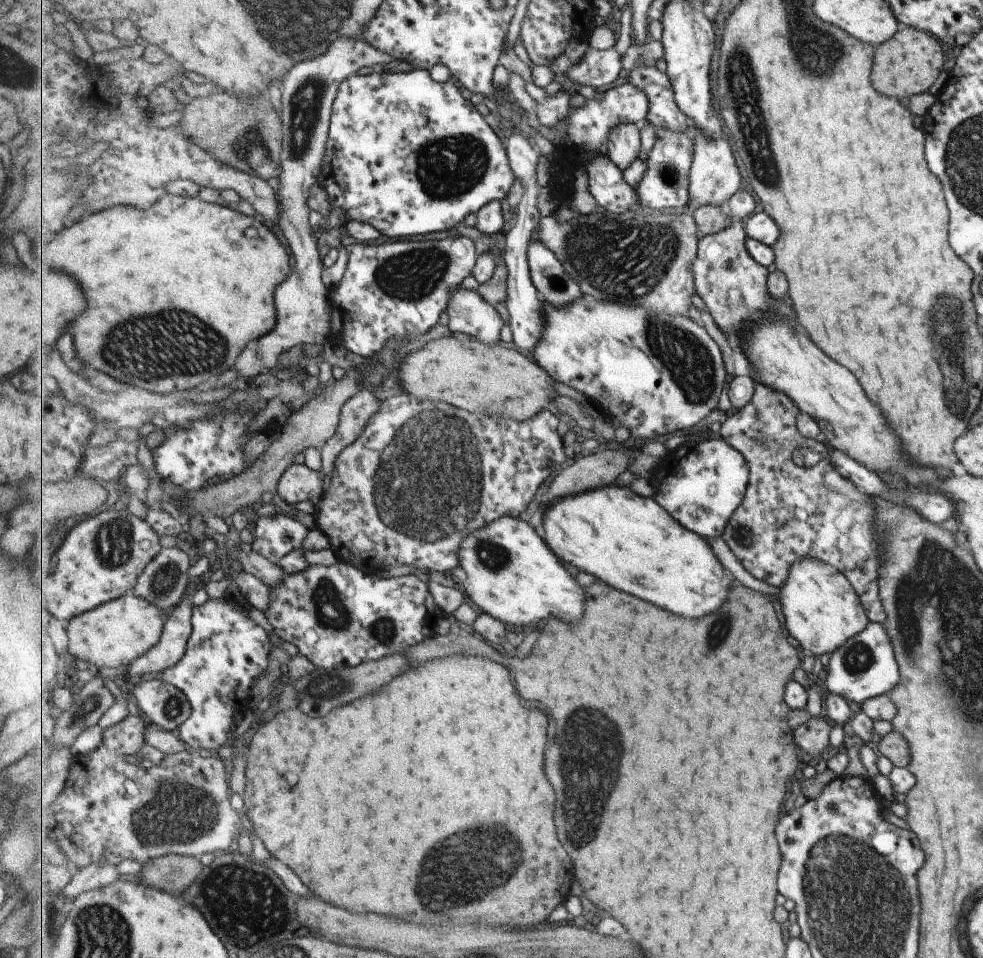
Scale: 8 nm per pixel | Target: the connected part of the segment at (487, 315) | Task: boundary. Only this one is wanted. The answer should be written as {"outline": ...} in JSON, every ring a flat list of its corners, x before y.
{"outline":[[458,287,451,296,449,306,452,332,470,334,486,344,496,345,506,326,500,311,477,290]]}

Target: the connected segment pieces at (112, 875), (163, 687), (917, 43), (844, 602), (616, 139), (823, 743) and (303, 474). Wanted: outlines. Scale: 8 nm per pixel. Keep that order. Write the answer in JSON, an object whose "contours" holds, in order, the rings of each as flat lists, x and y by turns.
{"contours":[[[98,862,96,865,76,871,64,892,69,899,75,900,86,891,104,889,119,880,120,870,116,865,104,865]],[[164,679,144,681,141,685,134,688,132,697,140,706,140,711,148,721,166,731,178,732,179,728,192,718,195,711,187,692,184,692,184,689,178,688,171,682,166,682]],[[914,27,898,30,890,40,875,48,872,84,880,94,896,94,900,98,933,90,933,84,944,68,944,54,940,42,928,36,926,31]],[[805,557,795,564,791,579,781,589,780,602,784,603,788,628,796,636,802,650,819,657,822,654,830,655,860,635,871,622,862,598,851,581,839,569,811,557]],[[624,123,611,132,609,155,623,171,632,162,636,162,642,152,642,132,640,130,640,124]],[[810,717,798,730,796,742,800,748,812,756,819,755,830,744,830,731,834,728,830,720]],[[305,464,292,465,280,481,279,494,291,506,304,501,312,501,319,506,325,494,323,475]]]}

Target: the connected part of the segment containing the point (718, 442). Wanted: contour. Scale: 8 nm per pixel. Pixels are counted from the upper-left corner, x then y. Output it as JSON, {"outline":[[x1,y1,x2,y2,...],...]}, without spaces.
{"outline":[[716,437,699,444,686,444,674,452,674,466,658,469,651,480,656,500,684,526,706,538,722,537,732,515,738,512,751,483,747,456,728,439]]}

